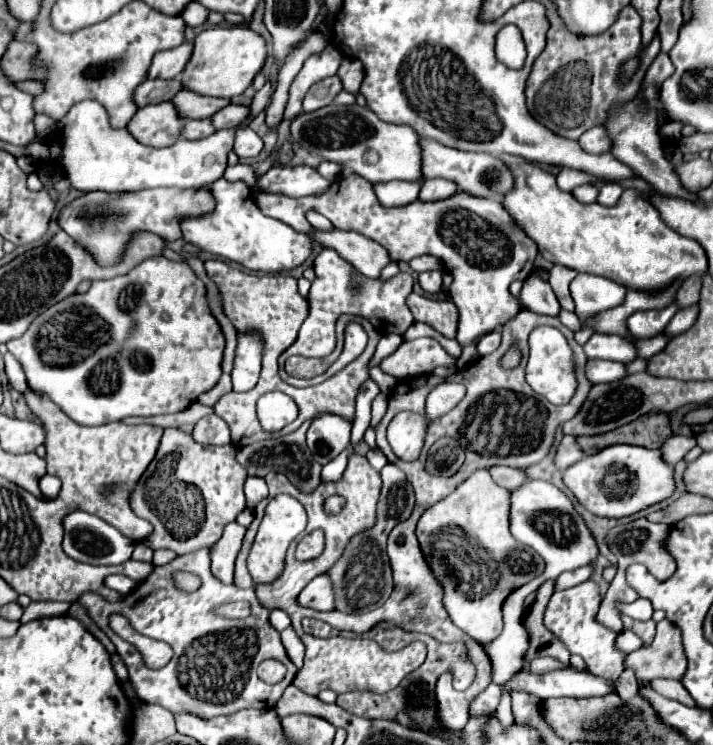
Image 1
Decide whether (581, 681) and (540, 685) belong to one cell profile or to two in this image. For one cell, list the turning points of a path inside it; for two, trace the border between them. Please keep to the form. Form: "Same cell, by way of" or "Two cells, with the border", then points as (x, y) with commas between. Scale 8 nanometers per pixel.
Same cell, by way of (542, 689)

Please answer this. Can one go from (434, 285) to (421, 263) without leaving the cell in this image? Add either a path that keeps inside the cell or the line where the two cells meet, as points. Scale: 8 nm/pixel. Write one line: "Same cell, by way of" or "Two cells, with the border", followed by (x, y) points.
Two cells, with the border (419, 273), (432, 270), (443, 271)

